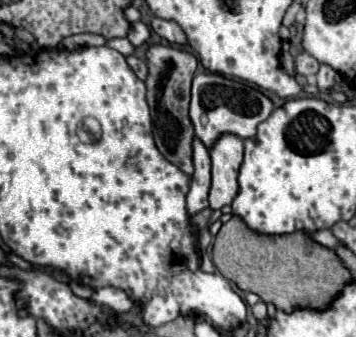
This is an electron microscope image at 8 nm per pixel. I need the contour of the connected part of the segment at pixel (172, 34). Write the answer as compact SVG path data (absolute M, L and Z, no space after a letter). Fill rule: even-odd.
M153 18L151 20L151 28L165 40L169 40L171 44L181 44L185 46L187 44L187 36L185 32L181 30L181 26L177 22L171 22L171 20L163 20L163 18Z

